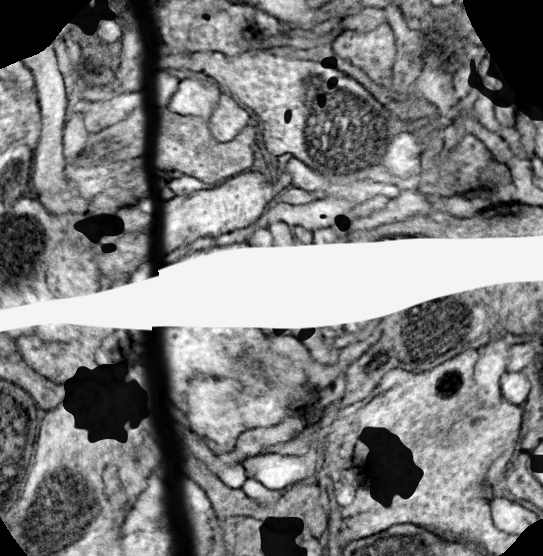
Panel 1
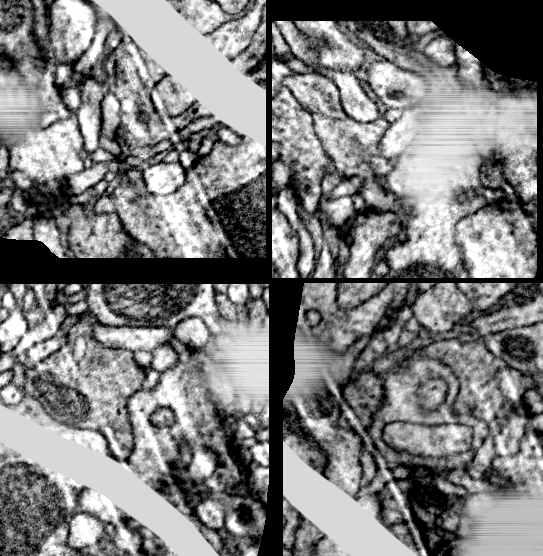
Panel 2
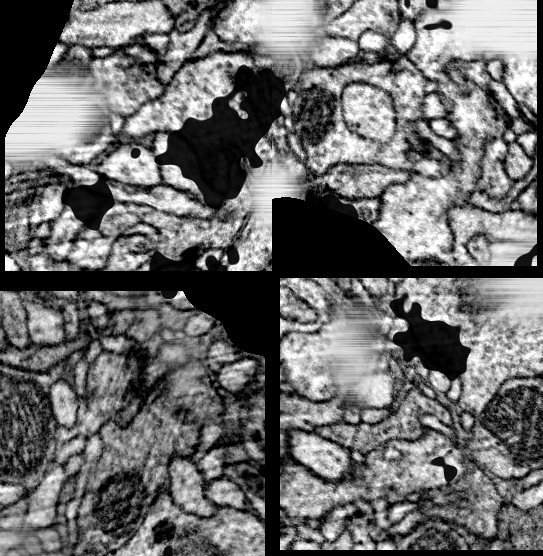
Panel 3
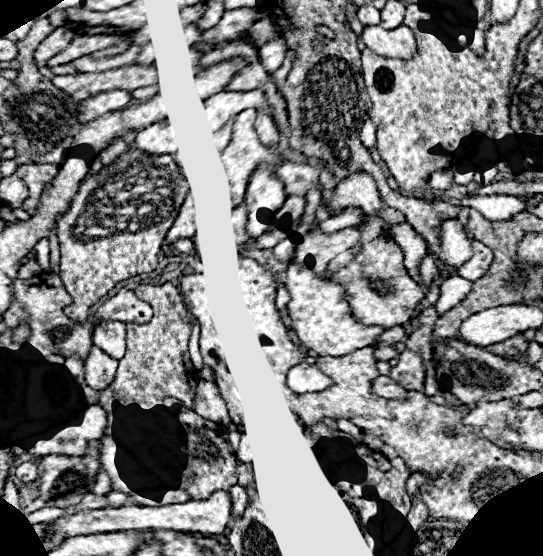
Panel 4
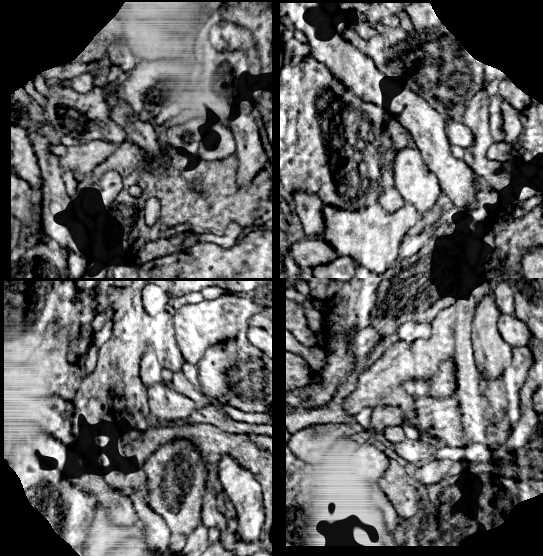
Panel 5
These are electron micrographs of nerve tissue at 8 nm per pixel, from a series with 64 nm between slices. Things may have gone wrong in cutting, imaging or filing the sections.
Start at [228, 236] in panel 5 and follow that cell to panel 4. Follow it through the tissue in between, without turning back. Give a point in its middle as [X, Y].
[194, 352]

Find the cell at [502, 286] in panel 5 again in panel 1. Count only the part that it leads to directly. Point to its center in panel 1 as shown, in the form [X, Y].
[519, 356]

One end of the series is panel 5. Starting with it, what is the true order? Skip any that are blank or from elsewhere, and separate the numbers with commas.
5, 4, 1, 3, 2

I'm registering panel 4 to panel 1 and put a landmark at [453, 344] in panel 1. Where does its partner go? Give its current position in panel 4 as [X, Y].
[351, 76]

